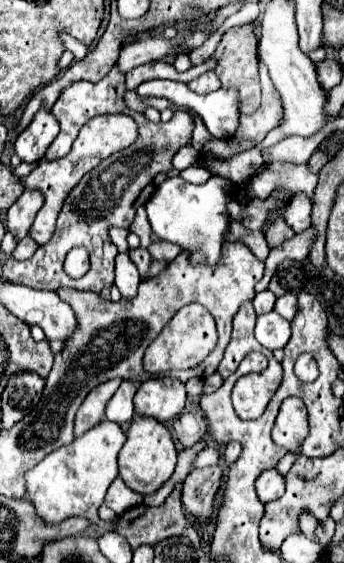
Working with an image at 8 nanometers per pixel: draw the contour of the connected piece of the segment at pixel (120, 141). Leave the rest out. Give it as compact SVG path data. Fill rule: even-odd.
M114 114L114 116L96 116L92 118L88 124L82 126L78 138L74 140L72 144L72 150L64 156L64 158L58 158L58 160L42 160L38 164L38 168L22 178L22 184L24 188L34 188L34 190L40 190L44 196L46 196L46 202L44 206L40 208L40 212L36 214L36 220L34 220L34 230L30 230L30 236L38 242L38 244L46 244L52 234L54 234L54 228L56 228L56 218L58 218L58 212L62 210L62 204L64 200L68 198L68 194L72 192L72 188L80 182L80 178L84 174L88 174L92 168L96 168L104 158L132 146L138 138L138 132L136 132L136 122L126 116L126 114Z

